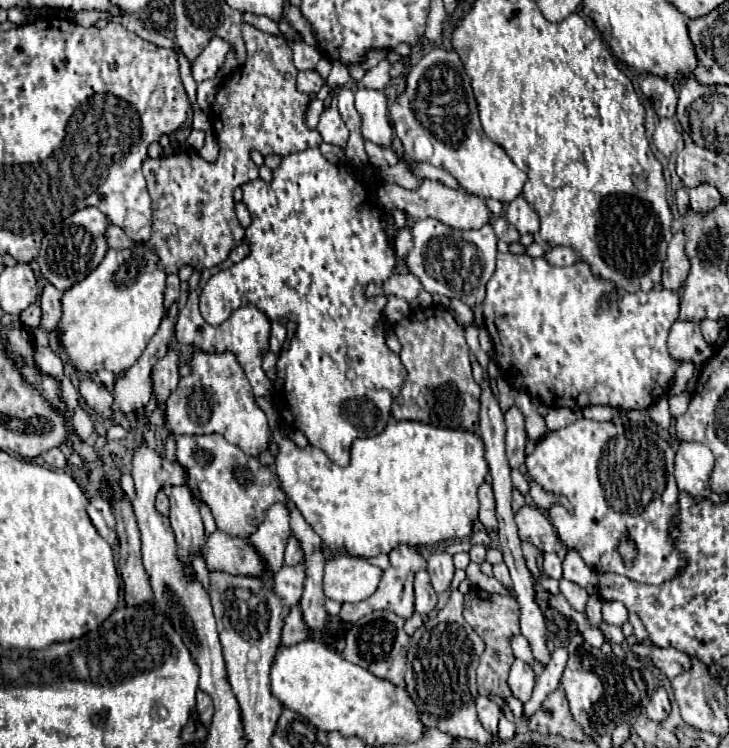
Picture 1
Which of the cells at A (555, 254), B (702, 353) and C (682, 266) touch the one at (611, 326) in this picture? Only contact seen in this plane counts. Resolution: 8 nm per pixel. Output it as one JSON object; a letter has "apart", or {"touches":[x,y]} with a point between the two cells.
{"A":{"touches":[559,265]},"B":{"touches":[667,343]},"C":{"touches":[670,289]}}

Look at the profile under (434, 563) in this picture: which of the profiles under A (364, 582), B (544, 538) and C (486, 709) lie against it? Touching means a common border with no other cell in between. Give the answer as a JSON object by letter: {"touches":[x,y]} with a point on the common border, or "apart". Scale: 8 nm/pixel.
{"A":"apart","B":"apart","C":"apart"}

